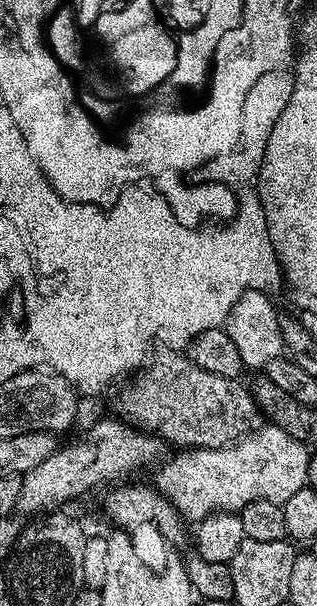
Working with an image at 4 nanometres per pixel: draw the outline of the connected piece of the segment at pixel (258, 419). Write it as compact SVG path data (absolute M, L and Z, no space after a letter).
M171 350L168 353L168 356L163 356L160 360L152 359L146 367L134 373L118 389L120 390L118 415L128 424L135 425L140 432L149 432L159 437L160 441L168 445L179 444L175 446L183 450L224 448L226 444L233 444L264 427L263 413L259 411L250 391L246 387L242 388L239 380L221 378L221 374L209 374L209 370L201 370L201 366L197 366L178 351Z

